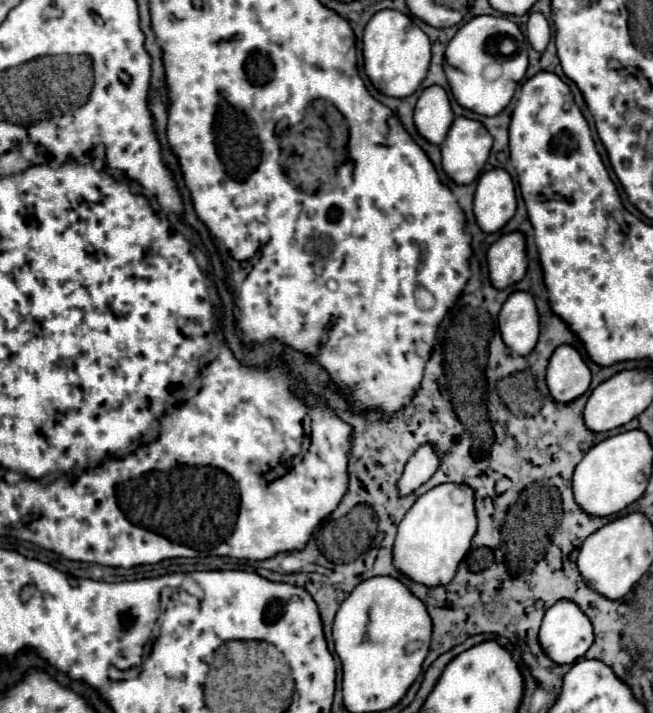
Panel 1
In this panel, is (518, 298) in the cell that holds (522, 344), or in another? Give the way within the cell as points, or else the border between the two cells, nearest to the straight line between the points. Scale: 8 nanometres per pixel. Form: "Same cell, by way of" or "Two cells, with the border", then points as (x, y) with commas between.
Same cell, by way of (523, 343), (529, 313)

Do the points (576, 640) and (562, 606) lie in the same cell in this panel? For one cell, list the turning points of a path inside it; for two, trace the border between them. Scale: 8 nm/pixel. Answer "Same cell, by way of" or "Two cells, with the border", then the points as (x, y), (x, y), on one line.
Same cell, by way of (573, 623)

